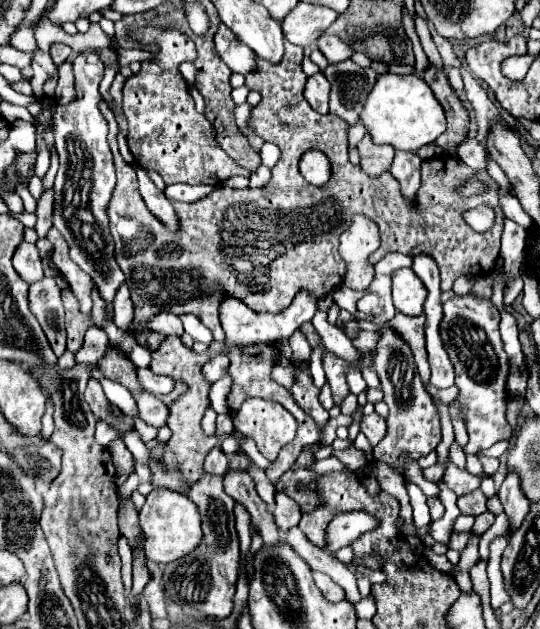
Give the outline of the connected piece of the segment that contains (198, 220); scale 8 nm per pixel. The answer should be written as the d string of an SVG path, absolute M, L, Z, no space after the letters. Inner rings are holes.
M284 40L284 60L280 64L268 64L268 60L260 60L256 56L256 72L248 72L246 76L246 86L252 86L262 94L260 104L252 110L250 116L250 126L262 136L264 140L271 141L280 148L282 156L278 164L272 168L272 178L270 182L260 188L244 188L244 190L232 190L232 188L216 188L212 194L208 194L204 200L192 202L192 204L180 204L174 202L174 210L180 218L180 230L176 234L168 232L160 220L146 208L140 192L138 192L138 182L134 168L124 162L124 158L118 152L116 144L116 134L118 126L114 120L112 110L108 108L106 102L100 104L100 110L104 118L108 120L110 134L108 134L108 144L114 154L114 164L116 164L116 188L112 192L112 200L108 204L108 218L110 218L110 234L114 238L114 256L116 262L120 264L120 270L126 274L126 284L132 294L134 302L134 320L128 328L130 334L140 334L146 336L148 346L157 350L165 339L165 336L154 333L148 326L150 316L158 312L178 312L178 314L194 314L202 320L204 326L208 326L214 334L214 340L224 340L224 330L218 320L218 302L222 288L224 292L234 294L240 298L244 304L248 304L254 312L266 312L266 314L276 314L282 312L284 308L290 306L294 294L300 288L308 288L316 296L326 296L338 288L344 280L346 272L346 262L338 254L338 238L344 232L344 222L346 228L350 224L352 214L366 214L370 216L382 234L382 244L378 252L374 252L374 264L384 258L388 252L402 252L402 254L428 254L436 260L440 274L442 274L442 290L452 290L452 284L458 276L472 274L484 276L494 268L494 262L500 254L500 236L502 236L502 224L504 224L504 214L498 206L498 184L490 180L484 172L476 172L468 168L460 158L454 156L434 156L430 160L423 160L421 171L421 186L417 192L417 200L414 206L406 204L402 200L398 182L390 172L384 172L380 176L368 176L360 166L354 166L348 158L348 128L350 124L334 114L316 114L306 98L302 96L306 74L302 72L302 48L288 44ZM306 150L320 150L328 156L332 164L332 178L324 186L312 186L304 180L304 176L298 172L298 160L302 152ZM476 178L482 184L486 184L486 192L480 196L460 196L458 186L464 184L466 180ZM470 202L486 202L494 206L498 212L496 224L488 232L476 232L472 230L464 220L462 212L466 210L466 204Z

